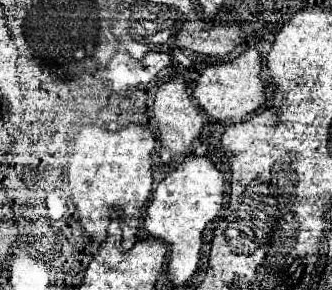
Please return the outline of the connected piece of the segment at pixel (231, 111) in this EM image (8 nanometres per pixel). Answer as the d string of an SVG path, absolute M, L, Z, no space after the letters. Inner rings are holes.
M246 48L232 62L212 64L204 68L196 82L194 98L216 120L240 120L246 118L250 112L260 110L266 104L266 92L262 76L254 74L254 48Z

